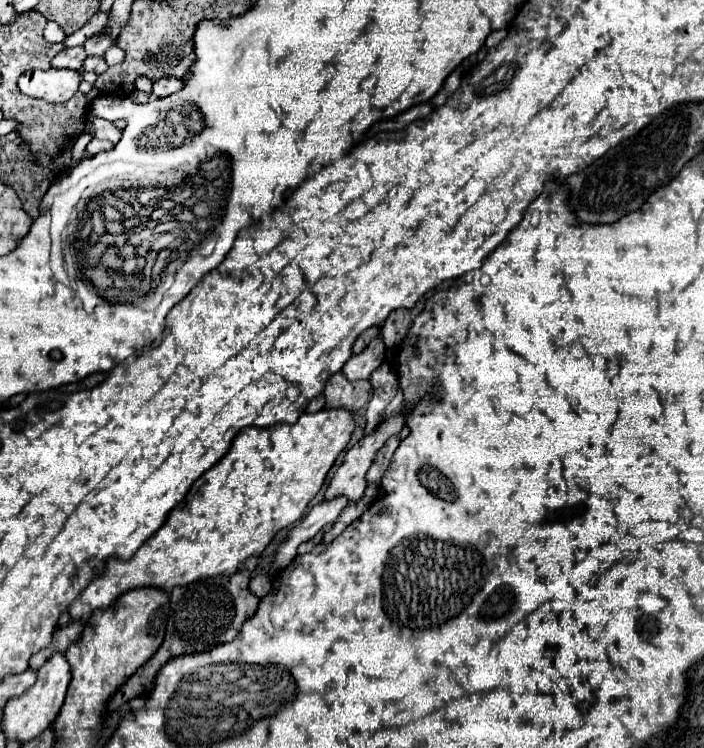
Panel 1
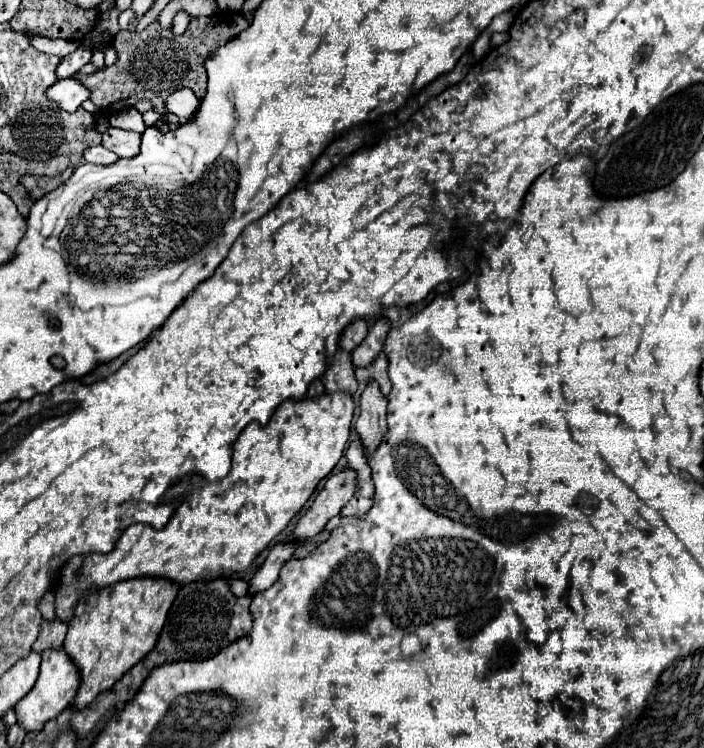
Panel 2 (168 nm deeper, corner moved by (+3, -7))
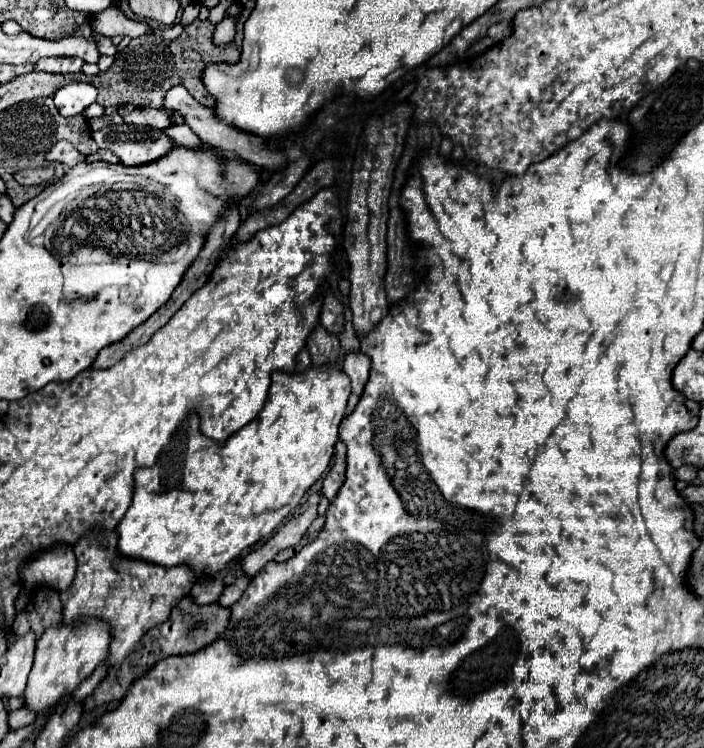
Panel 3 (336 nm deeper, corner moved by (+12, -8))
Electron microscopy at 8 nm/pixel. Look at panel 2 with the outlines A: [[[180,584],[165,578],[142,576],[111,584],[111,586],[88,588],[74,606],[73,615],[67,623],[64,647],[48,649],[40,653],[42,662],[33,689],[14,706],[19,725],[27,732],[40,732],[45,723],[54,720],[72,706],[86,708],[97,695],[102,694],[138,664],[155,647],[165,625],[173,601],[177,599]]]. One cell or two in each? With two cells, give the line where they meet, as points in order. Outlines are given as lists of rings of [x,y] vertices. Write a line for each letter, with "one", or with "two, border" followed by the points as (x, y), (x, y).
A: two, border (64, 647), (64, 650), (72, 659), (80, 674), (80, 684), (71, 701), (71, 705)

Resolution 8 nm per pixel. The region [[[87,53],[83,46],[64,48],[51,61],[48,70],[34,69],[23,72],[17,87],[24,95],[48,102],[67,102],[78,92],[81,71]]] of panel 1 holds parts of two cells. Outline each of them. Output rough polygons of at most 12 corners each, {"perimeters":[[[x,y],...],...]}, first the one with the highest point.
{"perimeters":[[[83,46],[64,48],[51,68],[81,72],[87,53]],[[73,69],[23,72],[24,95],[67,102],[78,92],[81,72]]]}

